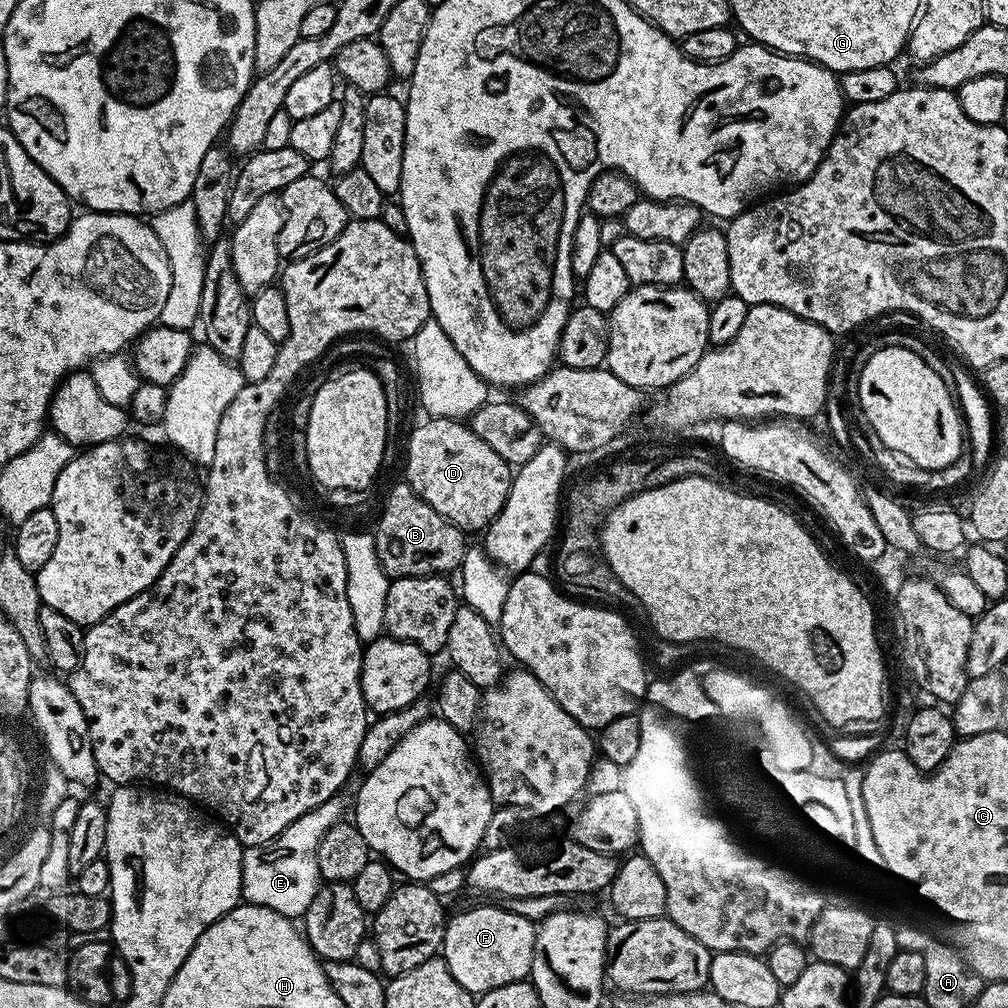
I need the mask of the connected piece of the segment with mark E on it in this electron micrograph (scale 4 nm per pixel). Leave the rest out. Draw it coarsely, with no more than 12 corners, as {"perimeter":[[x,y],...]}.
{"perimeter":[[339,795],[278,838],[244,849],[240,894],[303,917],[322,881],[316,851]]}

